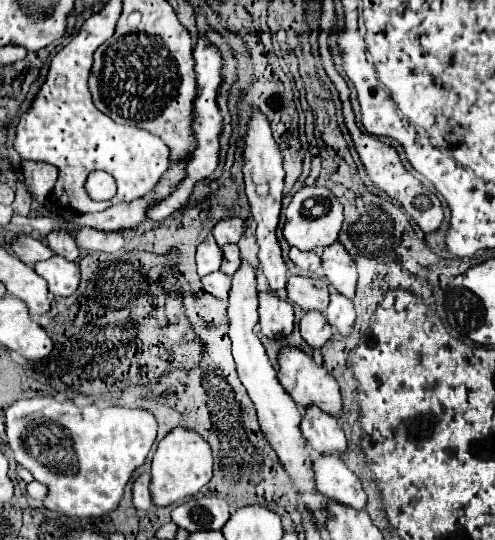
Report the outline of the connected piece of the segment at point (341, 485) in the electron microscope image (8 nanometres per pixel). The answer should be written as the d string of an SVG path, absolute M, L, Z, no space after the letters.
M321 456L315 460L317 468L317 490L333 502L365 510L367 496L361 488L359 478L343 464L337 456Z

